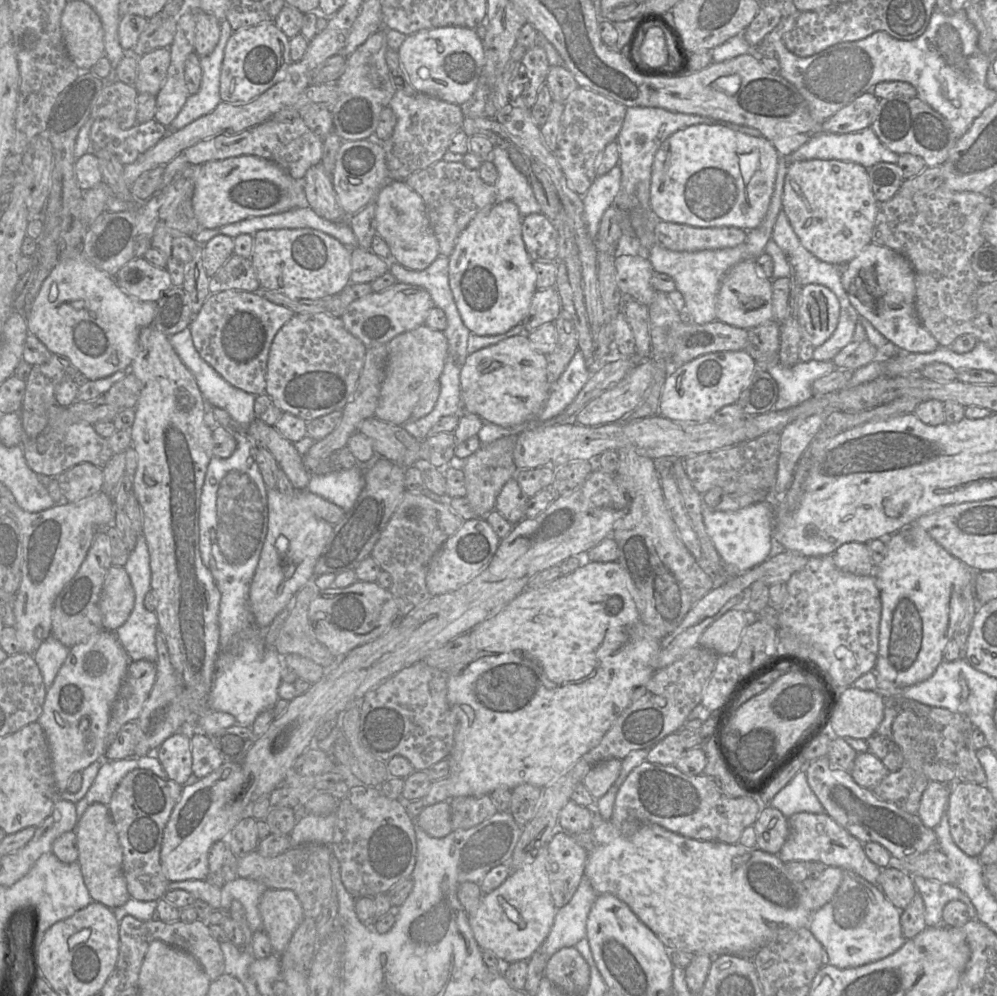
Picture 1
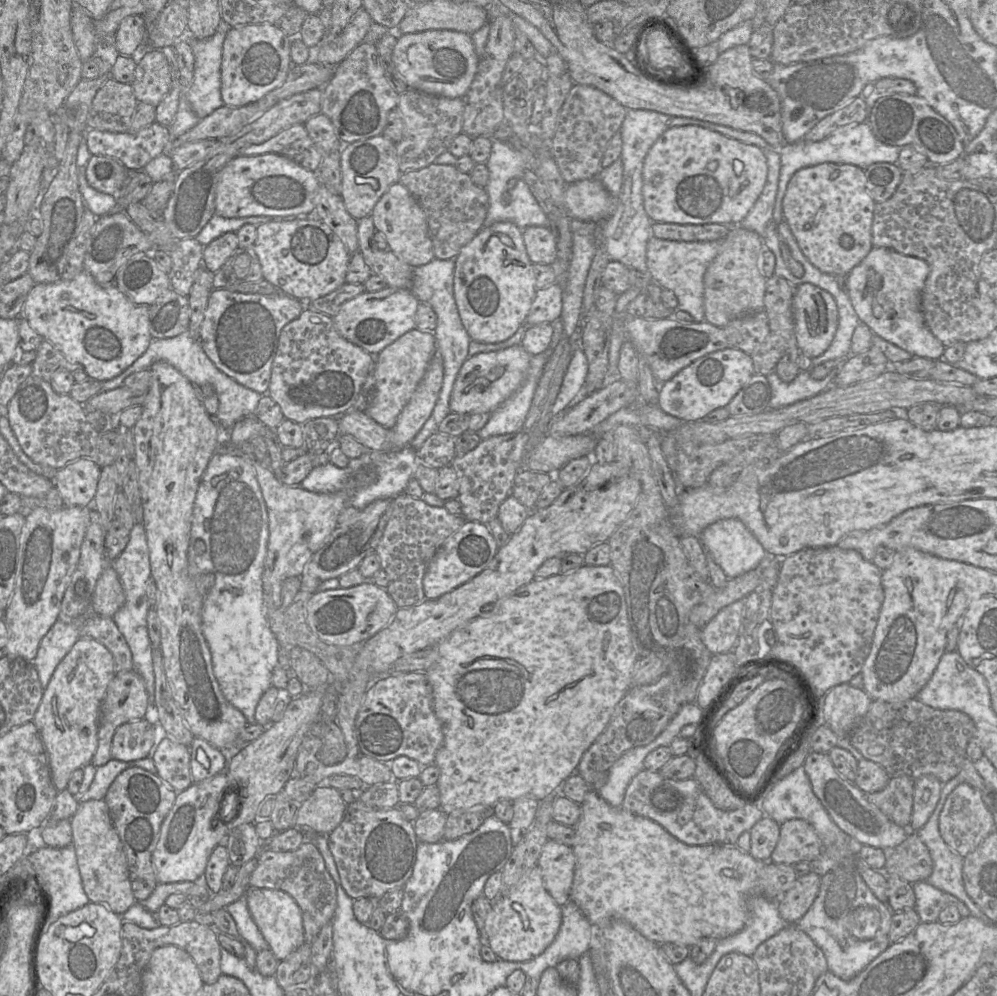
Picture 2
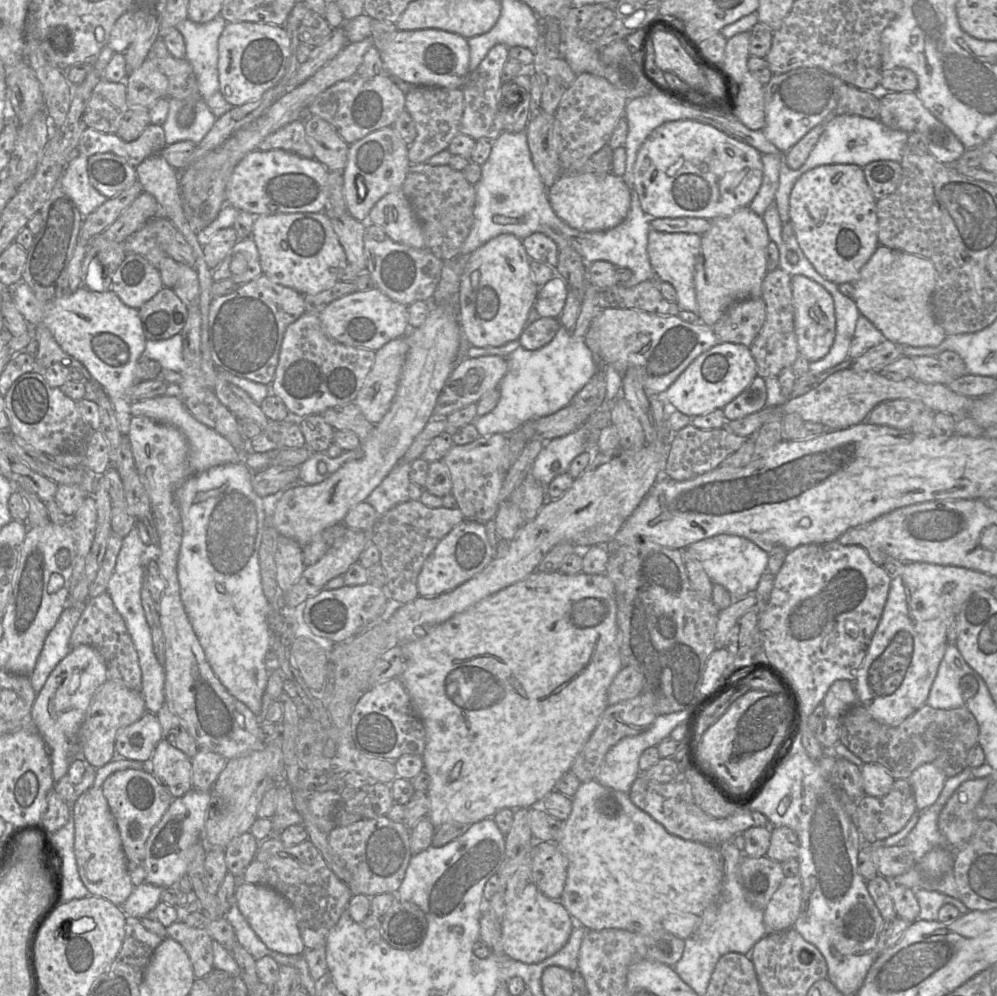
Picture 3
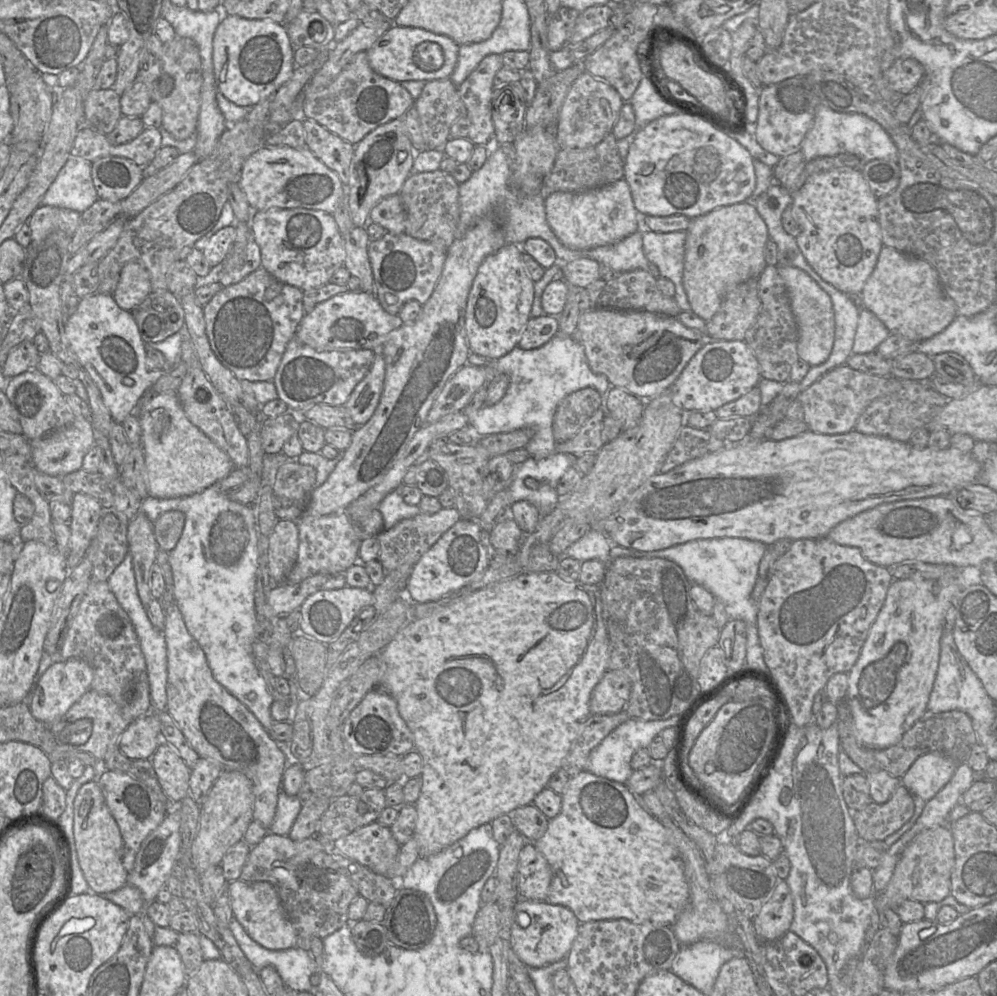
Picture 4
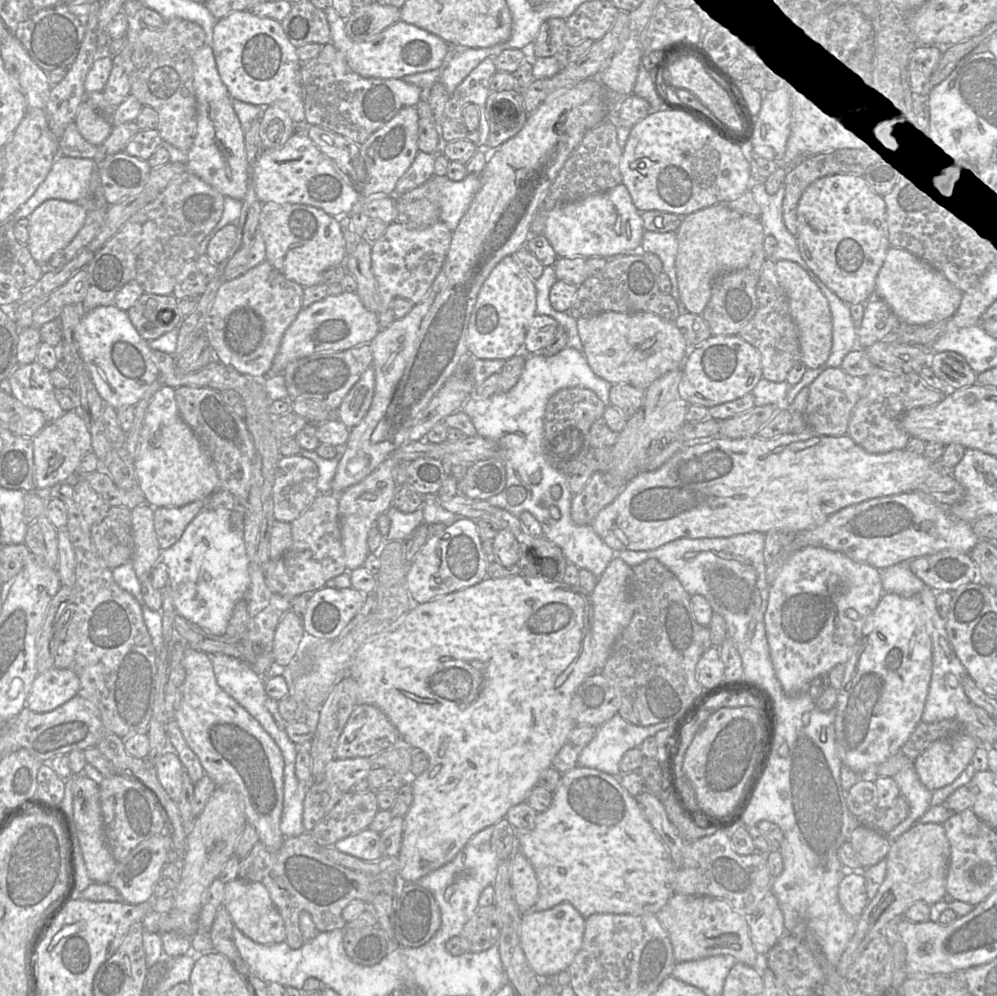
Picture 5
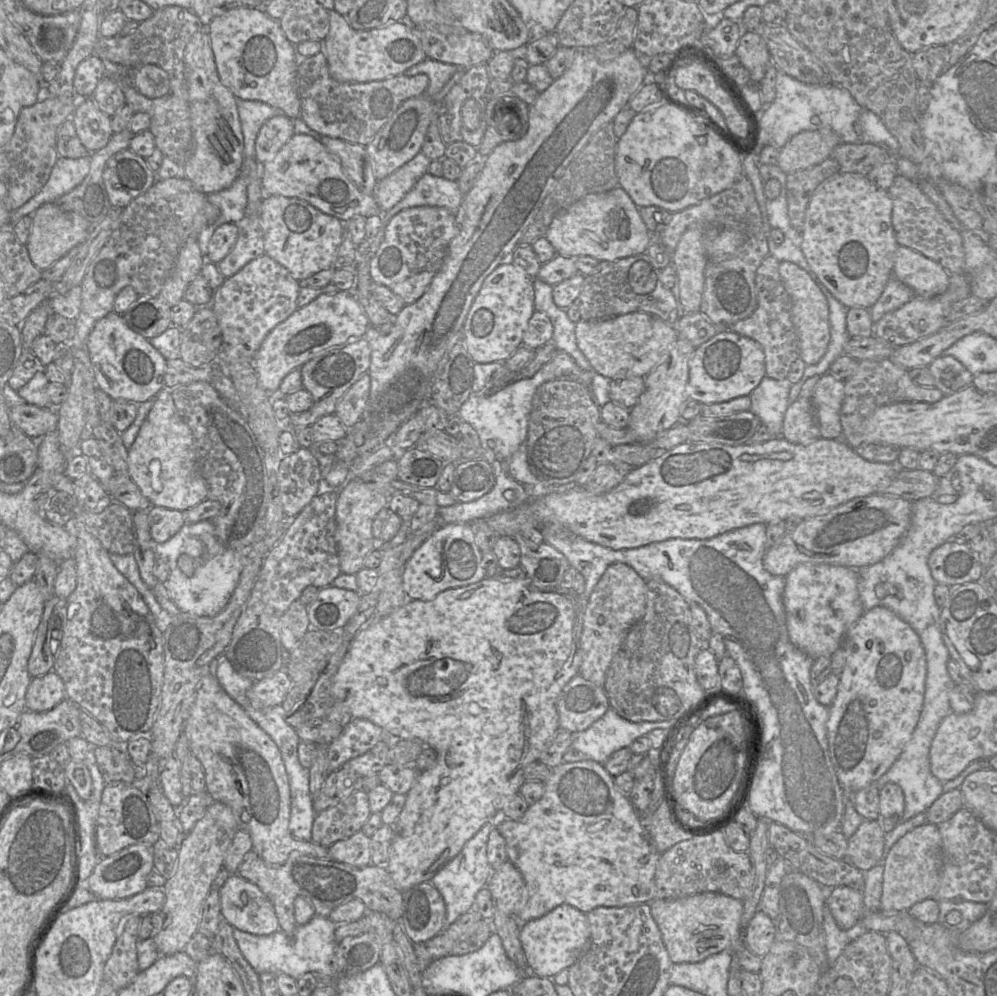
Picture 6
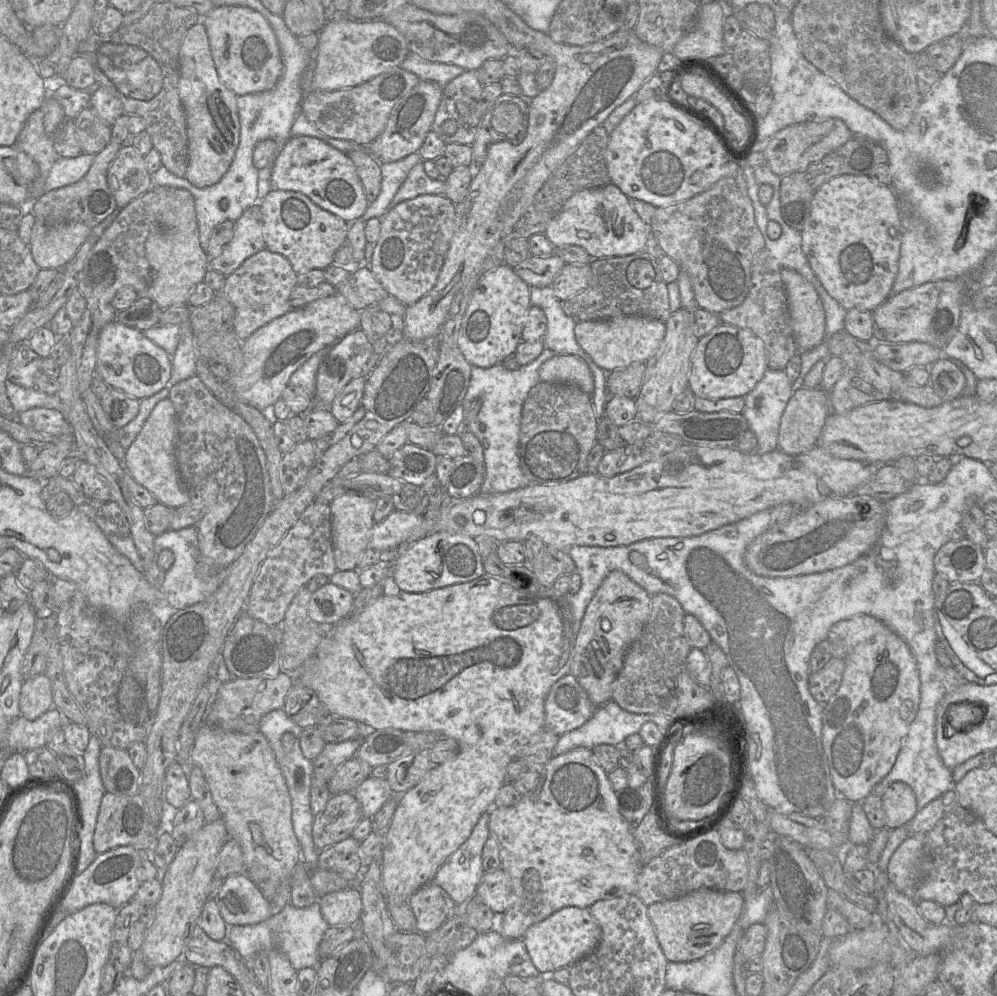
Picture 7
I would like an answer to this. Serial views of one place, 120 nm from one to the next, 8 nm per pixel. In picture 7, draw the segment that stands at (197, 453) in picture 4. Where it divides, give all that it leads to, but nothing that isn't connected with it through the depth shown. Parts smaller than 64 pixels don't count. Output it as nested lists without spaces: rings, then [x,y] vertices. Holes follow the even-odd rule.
[[[168,397],[155,405],[140,433],[126,450],[124,458],[124,467],[133,479],[151,492],[157,502],[174,509],[190,503],[190,497],[182,485],[177,468],[176,438],[176,413]]]

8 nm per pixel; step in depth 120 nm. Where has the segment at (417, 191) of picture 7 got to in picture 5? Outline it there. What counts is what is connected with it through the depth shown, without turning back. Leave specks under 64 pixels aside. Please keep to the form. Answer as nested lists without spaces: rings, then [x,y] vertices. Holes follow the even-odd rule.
[[[467,175],[461,181],[451,181],[445,176],[433,176],[440,192],[440,221],[454,232],[468,210],[480,187],[480,177]]]

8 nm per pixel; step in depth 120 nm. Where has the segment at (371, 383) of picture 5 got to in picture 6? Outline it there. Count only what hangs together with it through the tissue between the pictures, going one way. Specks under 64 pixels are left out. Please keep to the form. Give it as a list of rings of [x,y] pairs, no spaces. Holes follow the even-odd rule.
[[[363,373],[338,402],[336,415],[346,428],[353,426],[366,409],[370,393],[370,376]]]

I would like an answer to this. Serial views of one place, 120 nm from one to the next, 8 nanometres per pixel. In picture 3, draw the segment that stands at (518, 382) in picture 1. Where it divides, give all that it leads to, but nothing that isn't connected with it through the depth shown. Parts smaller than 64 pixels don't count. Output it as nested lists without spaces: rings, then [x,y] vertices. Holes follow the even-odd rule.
[[[482,356],[478,358],[461,358],[454,367],[443,391],[438,397],[434,408],[434,417],[447,417],[469,404],[478,403],[490,390],[499,385],[508,370],[508,362],[501,356]]]

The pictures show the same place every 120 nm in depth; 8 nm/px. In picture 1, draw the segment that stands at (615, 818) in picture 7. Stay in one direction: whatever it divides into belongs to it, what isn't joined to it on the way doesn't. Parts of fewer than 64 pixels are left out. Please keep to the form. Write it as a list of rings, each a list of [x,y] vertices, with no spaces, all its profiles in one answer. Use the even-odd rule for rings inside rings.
[[[594,811],[593,825],[591,829],[595,837],[595,846],[589,852],[584,875],[590,881],[595,892],[600,894],[609,893],[626,903],[633,913],[644,923],[670,950],[681,950],[693,954],[708,954],[711,957],[732,954],[748,957],[753,960],[753,955],[761,948],[775,942],[780,936],[789,932],[794,932],[800,928],[808,928],[813,913],[804,903],[804,885],[794,881],[788,874],[786,865],[777,855],[760,850],[757,847],[745,847],[739,842],[727,844],[719,841],[703,841],[685,837],[675,832],[671,832],[657,824],[644,826],[630,837],[623,836],[611,820],[606,821]]]

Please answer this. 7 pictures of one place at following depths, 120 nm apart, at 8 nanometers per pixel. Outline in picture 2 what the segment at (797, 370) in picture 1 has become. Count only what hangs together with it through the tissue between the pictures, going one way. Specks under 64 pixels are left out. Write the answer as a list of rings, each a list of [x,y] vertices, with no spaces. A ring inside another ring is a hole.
[[[835,368],[823,379],[815,380],[811,377],[810,370],[799,371],[789,383],[783,382],[776,371],[769,373],[765,376],[771,388],[769,409],[782,408],[818,395],[834,383],[838,372],[839,368]]]

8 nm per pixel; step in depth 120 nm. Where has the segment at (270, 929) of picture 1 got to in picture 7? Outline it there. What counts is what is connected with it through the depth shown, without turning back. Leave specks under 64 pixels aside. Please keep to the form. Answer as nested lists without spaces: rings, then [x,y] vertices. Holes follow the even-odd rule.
[[[245,873],[228,876],[215,898],[228,927],[254,925],[273,915],[273,908]]]

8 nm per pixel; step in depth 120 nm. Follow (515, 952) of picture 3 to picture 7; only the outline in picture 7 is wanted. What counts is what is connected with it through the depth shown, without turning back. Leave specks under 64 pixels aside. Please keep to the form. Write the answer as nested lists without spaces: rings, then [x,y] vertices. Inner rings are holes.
[[[564,907],[544,920],[531,925],[522,937],[529,957],[539,973],[555,972],[592,953],[601,938],[600,927],[588,908]]]

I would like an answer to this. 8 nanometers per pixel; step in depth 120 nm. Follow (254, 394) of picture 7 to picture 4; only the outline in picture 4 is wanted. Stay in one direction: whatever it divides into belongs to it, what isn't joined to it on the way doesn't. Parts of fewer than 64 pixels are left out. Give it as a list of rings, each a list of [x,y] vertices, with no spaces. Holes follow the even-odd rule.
[[[365,291],[337,294],[305,313],[295,337],[318,351],[372,349],[378,352],[390,332],[403,324],[400,317],[386,312],[374,293]]]

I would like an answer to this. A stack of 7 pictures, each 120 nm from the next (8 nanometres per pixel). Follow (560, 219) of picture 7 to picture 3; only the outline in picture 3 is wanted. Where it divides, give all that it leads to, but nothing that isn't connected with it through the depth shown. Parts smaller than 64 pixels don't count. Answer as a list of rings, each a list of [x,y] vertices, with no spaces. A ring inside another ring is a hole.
[[[564,173],[547,190],[554,213],[570,227],[582,232],[605,231],[619,225],[627,216],[631,191],[623,178],[612,173]]]

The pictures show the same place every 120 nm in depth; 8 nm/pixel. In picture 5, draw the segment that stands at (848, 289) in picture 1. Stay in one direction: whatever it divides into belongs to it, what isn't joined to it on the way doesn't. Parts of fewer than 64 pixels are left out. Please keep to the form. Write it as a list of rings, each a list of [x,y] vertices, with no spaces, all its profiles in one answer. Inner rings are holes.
[[[890,246],[876,277],[874,297],[883,300],[900,323],[920,326],[950,319],[960,306],[962,293],[926,261]]]

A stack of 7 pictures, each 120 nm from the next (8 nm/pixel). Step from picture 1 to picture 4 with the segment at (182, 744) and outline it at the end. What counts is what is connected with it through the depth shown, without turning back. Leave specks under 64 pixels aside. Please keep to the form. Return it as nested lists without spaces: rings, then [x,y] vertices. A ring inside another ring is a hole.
[[[161,742],[151,757],[159,784],[172,803],[190,795],[191,769],[169,744]]]

